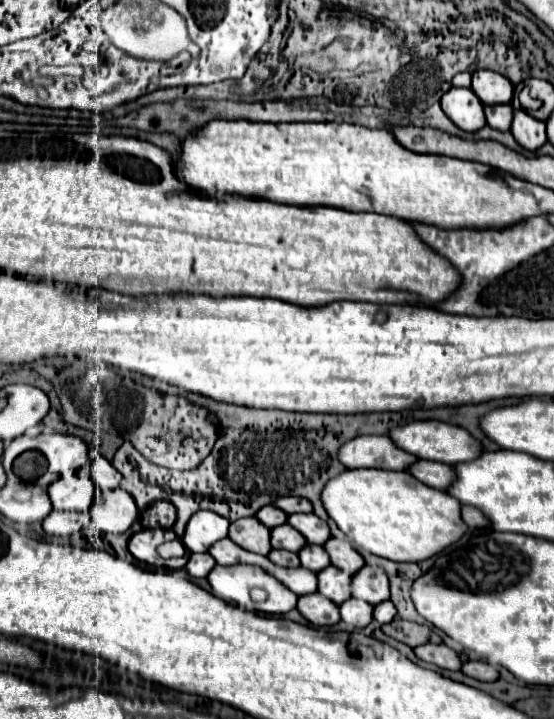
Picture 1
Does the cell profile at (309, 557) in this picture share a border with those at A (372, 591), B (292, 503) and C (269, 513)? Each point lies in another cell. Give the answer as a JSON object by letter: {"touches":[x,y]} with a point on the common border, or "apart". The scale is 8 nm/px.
{"A":"apart","B":"apart","C":"apart"}

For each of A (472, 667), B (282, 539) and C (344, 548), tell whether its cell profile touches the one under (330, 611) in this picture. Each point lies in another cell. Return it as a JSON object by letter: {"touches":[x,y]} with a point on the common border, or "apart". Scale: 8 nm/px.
{"A":"apart","B":"apart","C":"apart"}

